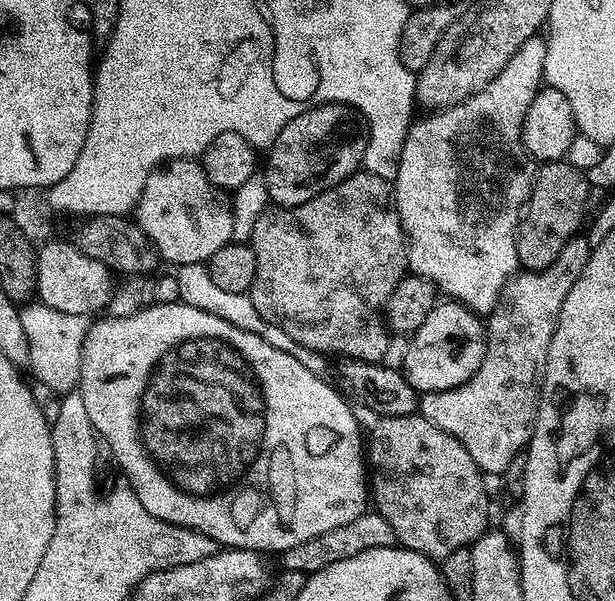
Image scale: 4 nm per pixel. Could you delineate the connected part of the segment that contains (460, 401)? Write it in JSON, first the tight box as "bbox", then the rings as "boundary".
{"bbox":[418,236,592,475],"boundary":[[[576,236],[569,240],[569,244],[565,244],[561,256],[557,256],[557,260],[549,264],[549,268],[523,270],[509,279],[499,294],[499,302],[494,312],[485,322],[487,347],[481,360],[481,368],[477,368],[477,372],[473,372],[473,376],[465,380],[465,384],[432,394],[424,393],[420,399],[418,413],[437,424],[437,428],[453,435],[463,445],[465,452],[473,456],[484,475],[502,475],[513,459],[526,451],[527,443],[531,441],[531,434],[535,430],[535,417],[539,414],[543,373],[557,316],[561,312],[561,304],[565,304],[565,296],[569,296],[569,288],[577,284],[577,276],[581,276],[585,264],[589,264],[592,249],[592,243],[586,237]]]}

